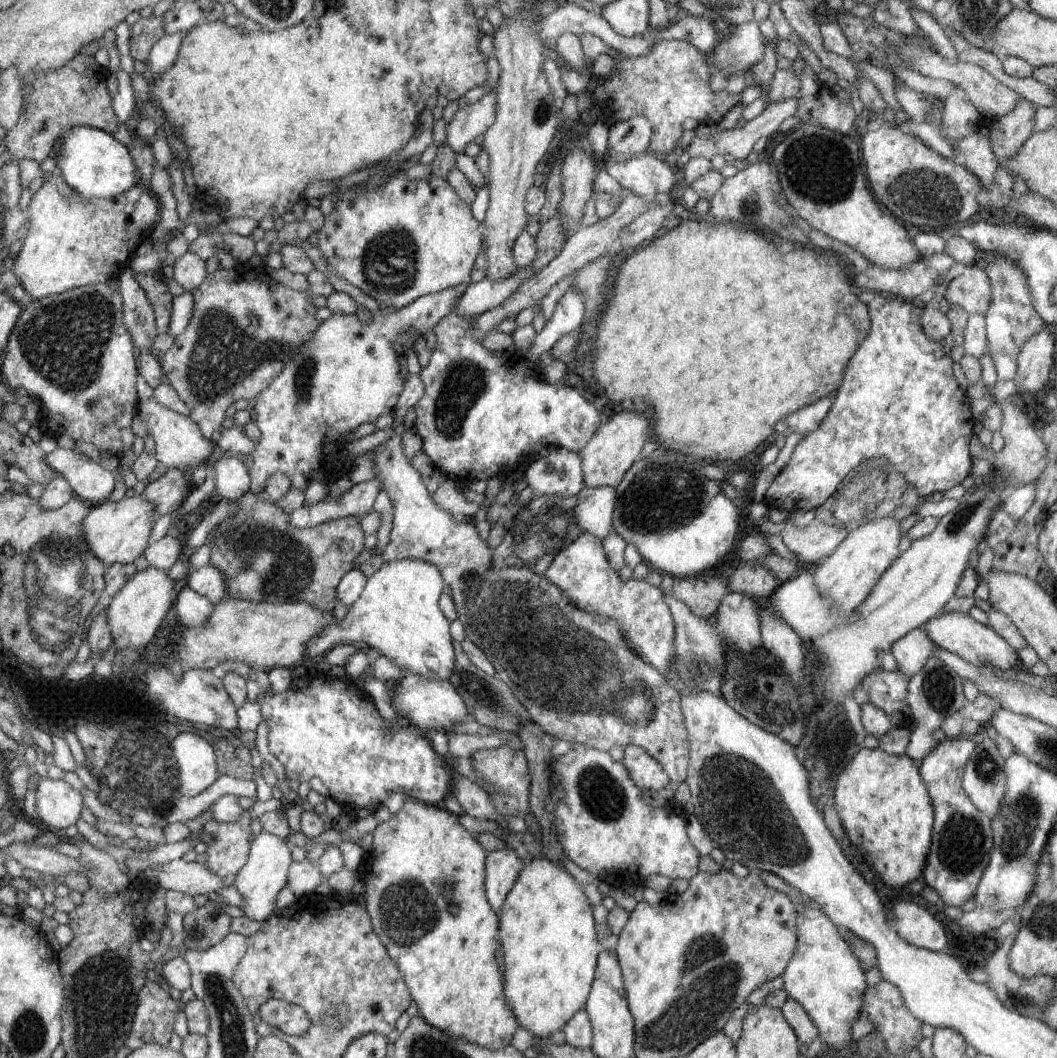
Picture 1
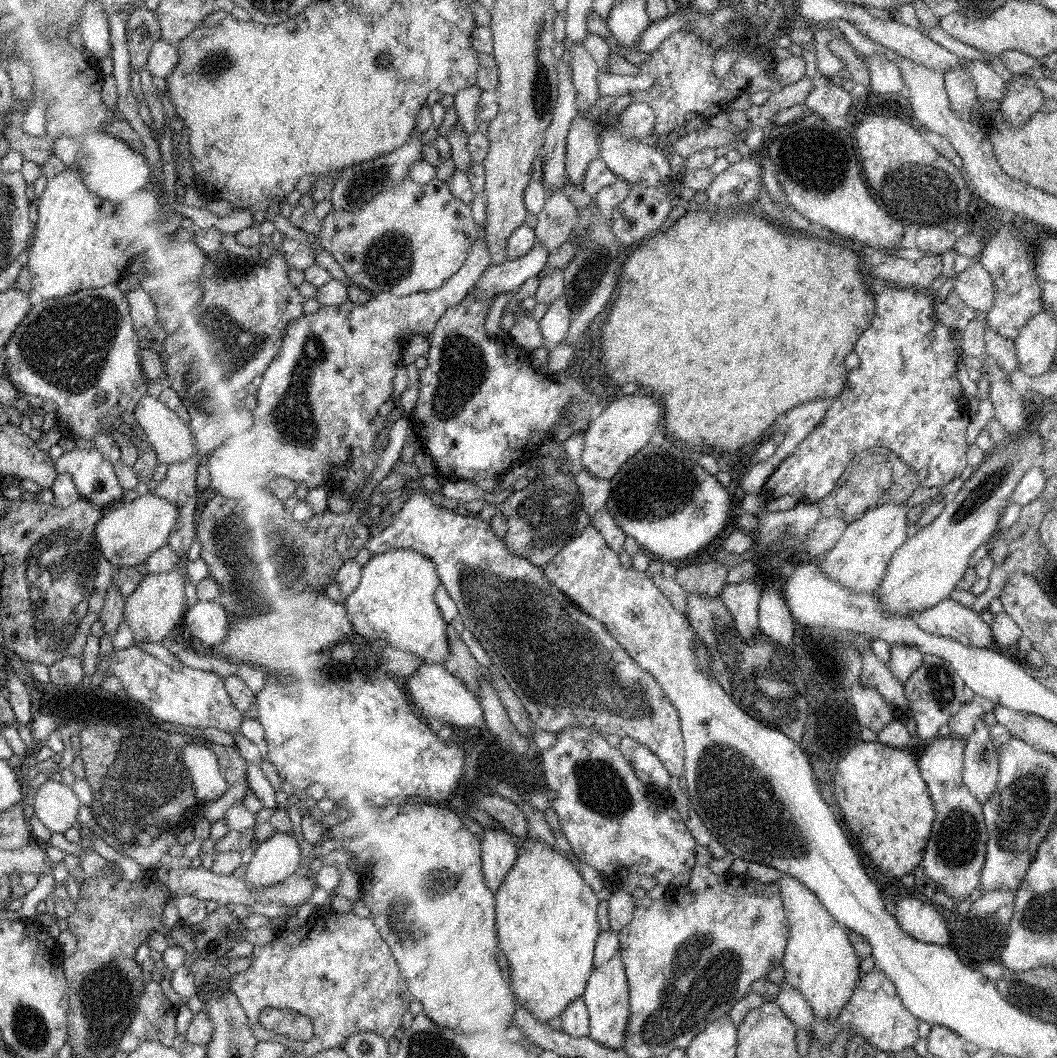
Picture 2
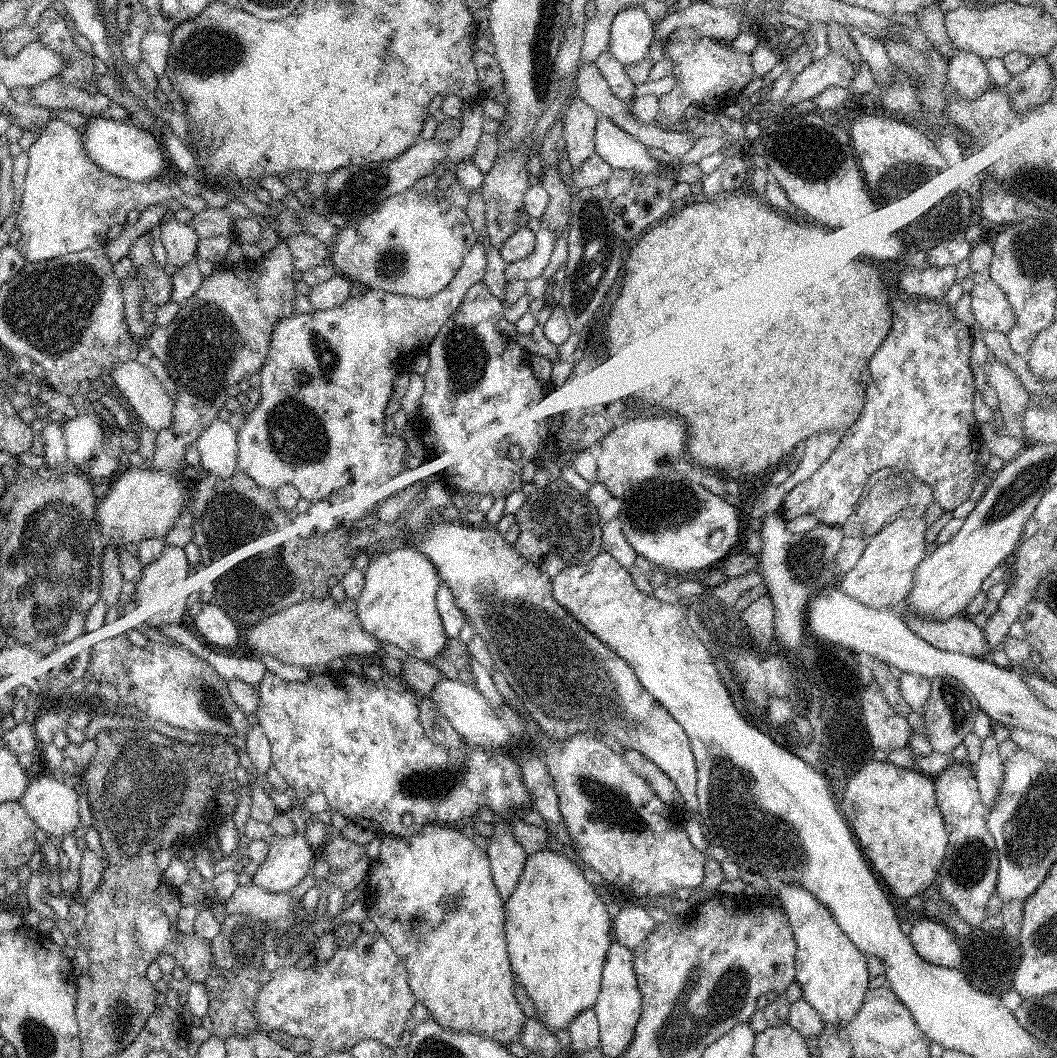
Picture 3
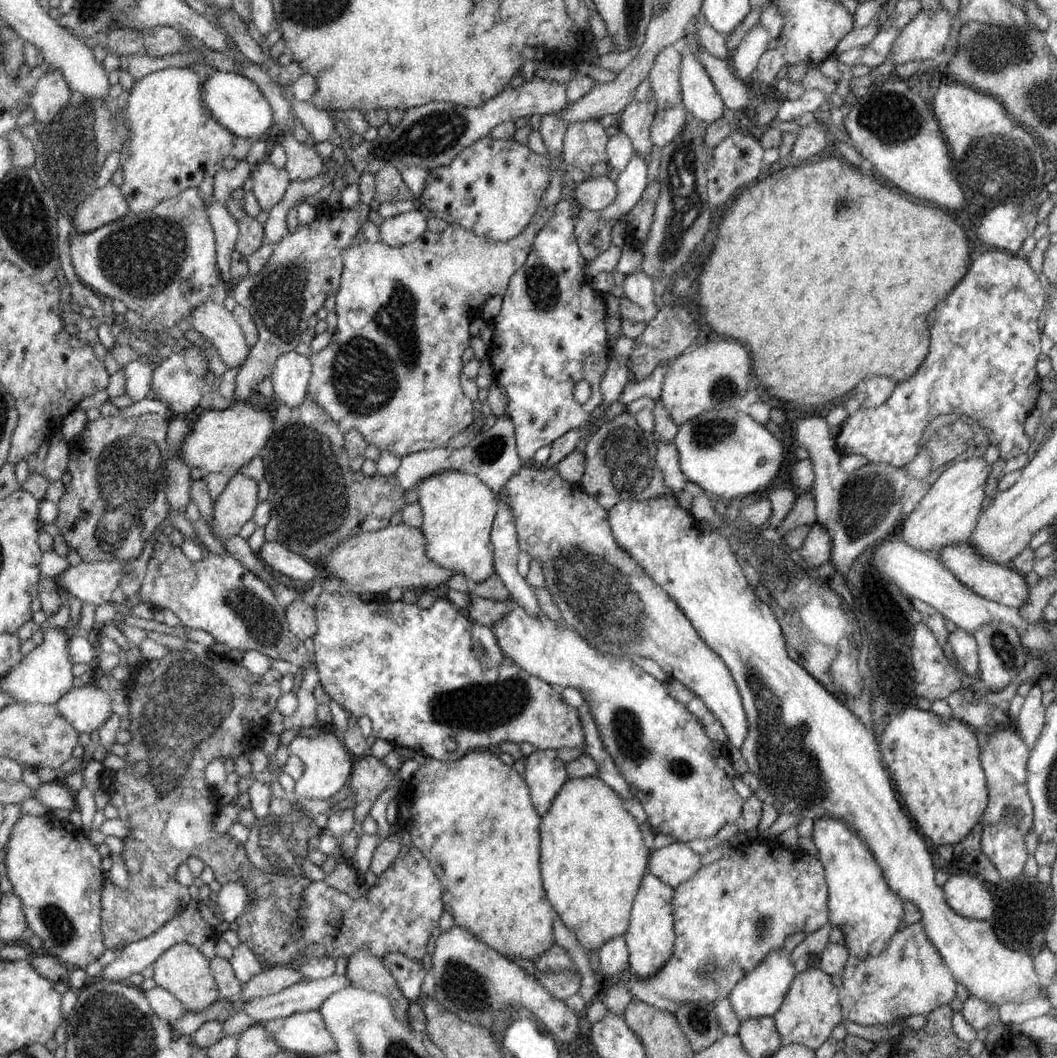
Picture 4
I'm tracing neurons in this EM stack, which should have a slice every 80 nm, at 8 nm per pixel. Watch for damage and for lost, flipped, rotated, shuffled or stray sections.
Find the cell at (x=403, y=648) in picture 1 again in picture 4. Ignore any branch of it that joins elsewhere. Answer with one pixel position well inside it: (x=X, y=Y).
(x=460, y=512)

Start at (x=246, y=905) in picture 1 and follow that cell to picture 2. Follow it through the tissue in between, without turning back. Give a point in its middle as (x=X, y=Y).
(x=275, y=861)

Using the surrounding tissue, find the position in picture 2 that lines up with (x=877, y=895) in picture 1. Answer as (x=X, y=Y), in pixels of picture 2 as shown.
(x=874, y=889)

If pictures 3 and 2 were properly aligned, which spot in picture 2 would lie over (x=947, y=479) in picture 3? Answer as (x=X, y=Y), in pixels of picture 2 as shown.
(x=935, y=457)

